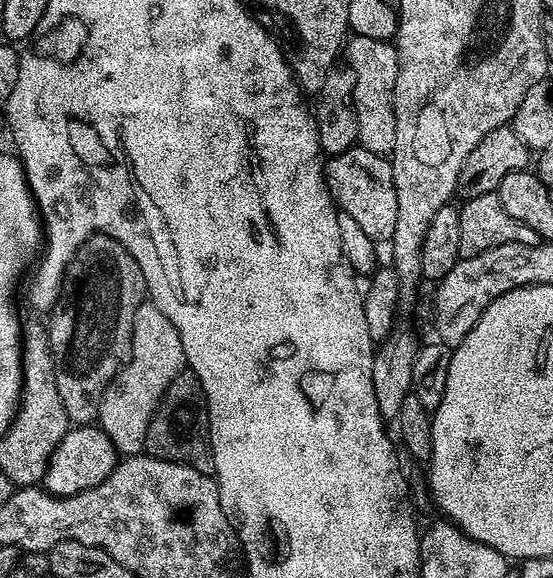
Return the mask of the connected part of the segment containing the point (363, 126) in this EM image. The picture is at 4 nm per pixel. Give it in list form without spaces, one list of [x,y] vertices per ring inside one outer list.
[[[354,35],[345,44],[344,63],[356,77],[354,112],[358,122],[358,143],[372,153],[389,156],[396,145],[394,90],[398,72],[398,48],[390,41],[372,41],[372,37]]]

